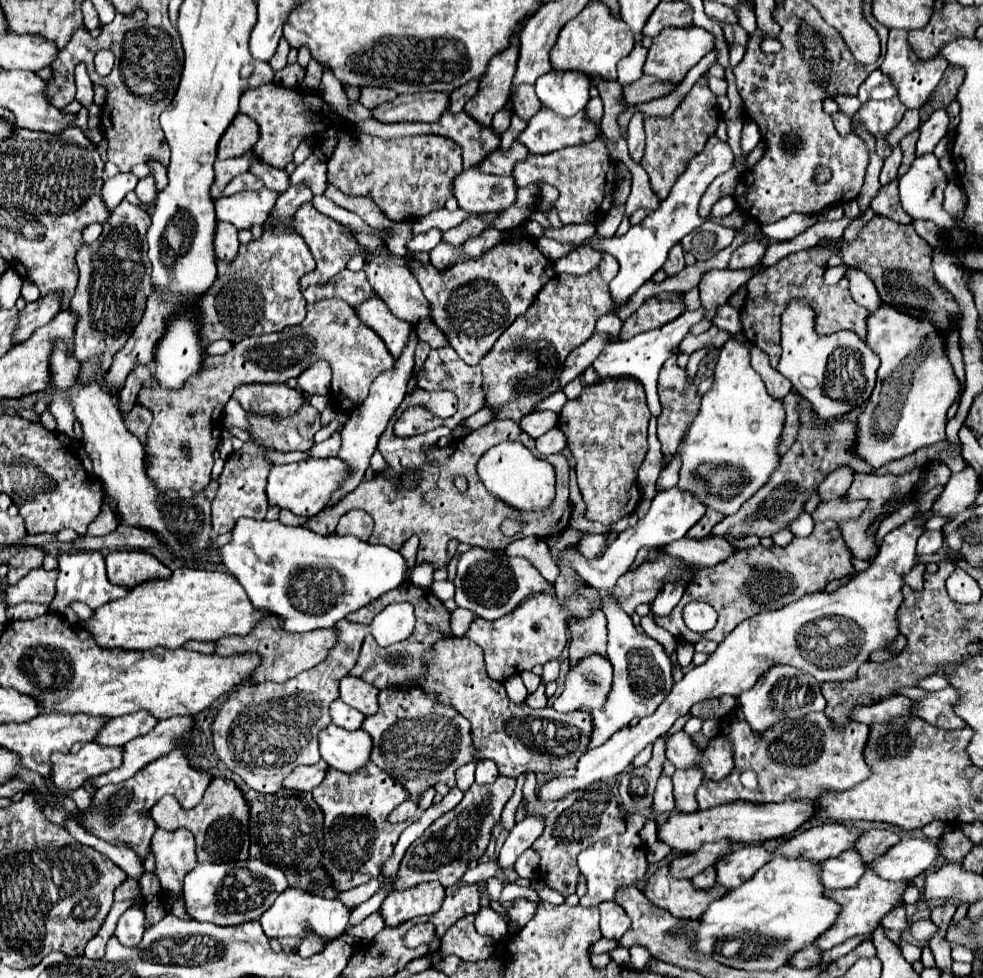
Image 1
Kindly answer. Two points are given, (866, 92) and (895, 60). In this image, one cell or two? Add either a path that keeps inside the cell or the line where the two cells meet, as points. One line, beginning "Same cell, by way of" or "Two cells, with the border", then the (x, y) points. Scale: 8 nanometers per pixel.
Two cells, with the border (879, 69), (882, 73), (885, 73), (886, 75), (890, 76), (893, 86), (896, 88), (897, 95)

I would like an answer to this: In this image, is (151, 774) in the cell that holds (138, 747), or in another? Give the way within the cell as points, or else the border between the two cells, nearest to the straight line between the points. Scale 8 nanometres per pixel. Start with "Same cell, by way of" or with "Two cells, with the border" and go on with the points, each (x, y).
Two cells, with the border (98, 789), (107, 784), (118, 784), (123, 780), (128, 780), (145, 768), (147, 764), (153, 763), (155, 760), (165, 756), (165, 754), (178, 749)

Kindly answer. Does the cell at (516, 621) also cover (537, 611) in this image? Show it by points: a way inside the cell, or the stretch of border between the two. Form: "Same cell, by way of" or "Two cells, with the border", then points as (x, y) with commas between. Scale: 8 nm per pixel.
Same cell, by way of (525, 613)

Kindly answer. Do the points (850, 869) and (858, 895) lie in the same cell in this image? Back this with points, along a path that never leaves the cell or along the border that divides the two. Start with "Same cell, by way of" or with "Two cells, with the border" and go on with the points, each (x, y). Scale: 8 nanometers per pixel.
Two cells, with the border (826, 889), (852, 888), (858, 884), (861, 876), (868, 869)

